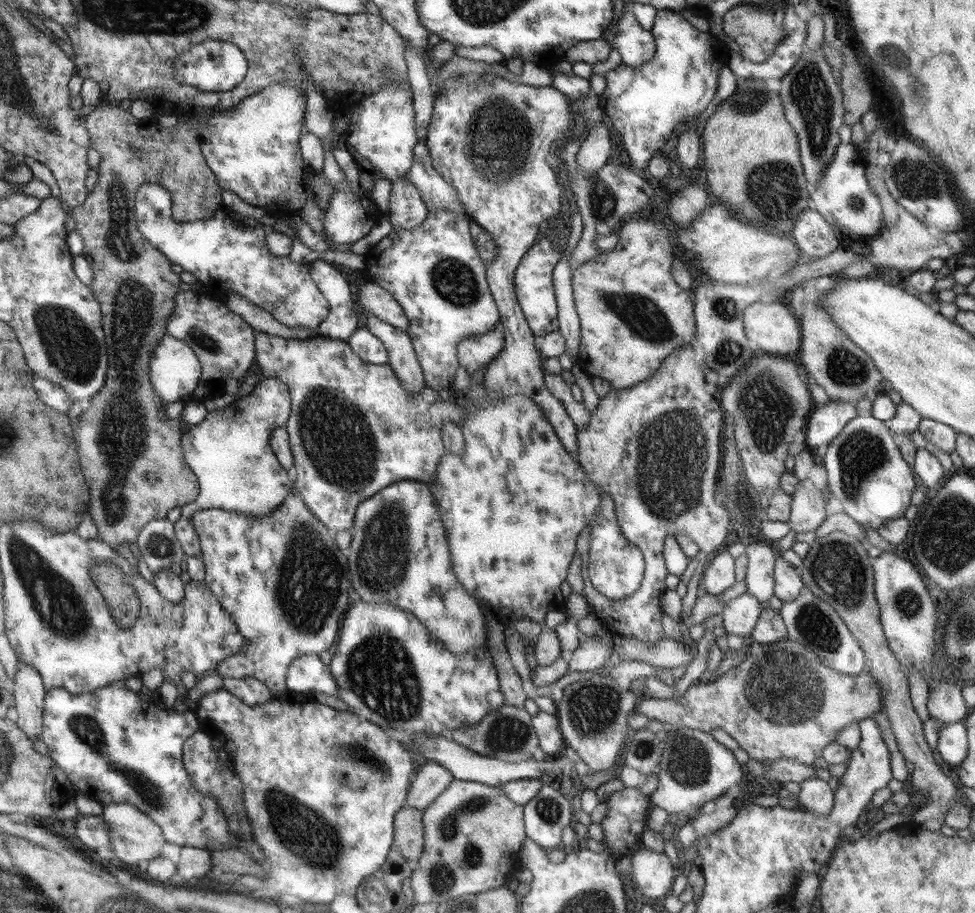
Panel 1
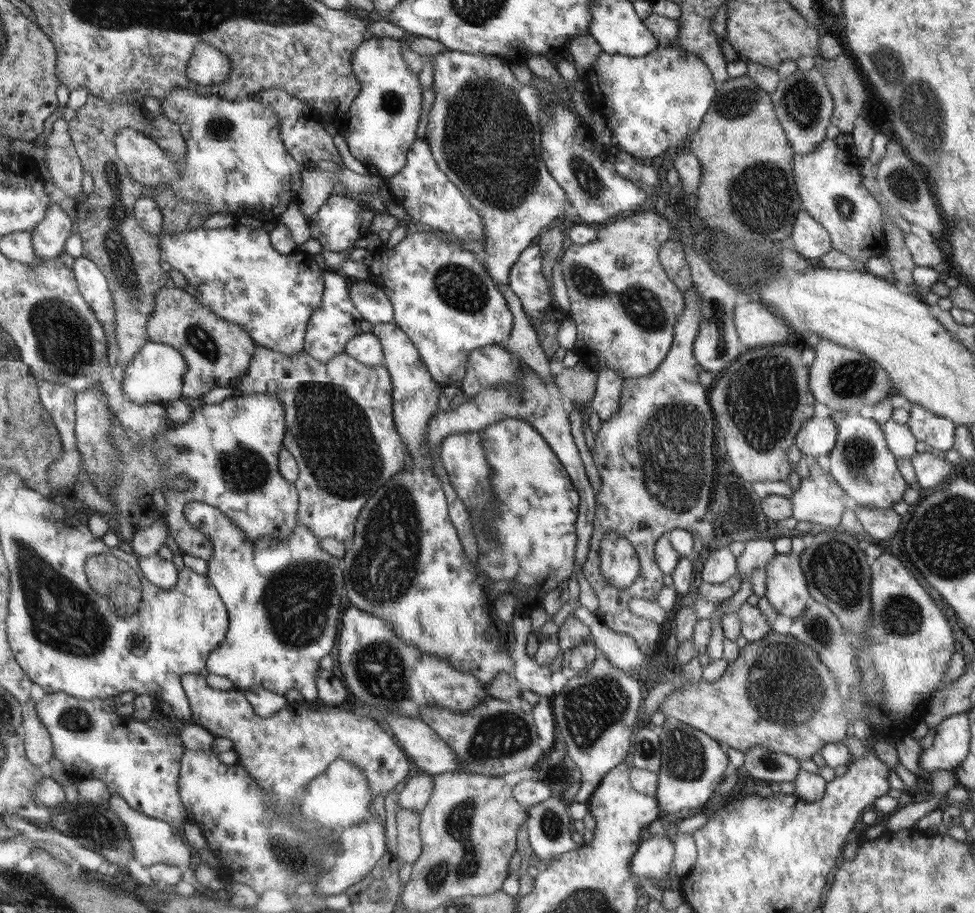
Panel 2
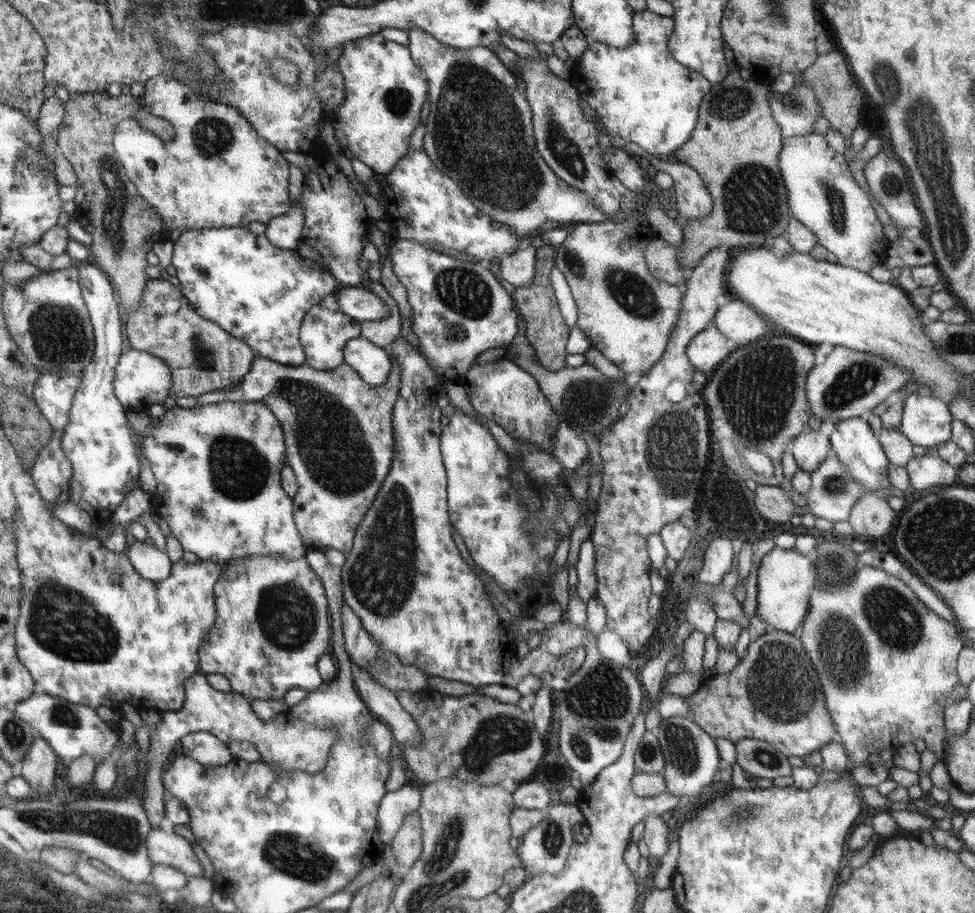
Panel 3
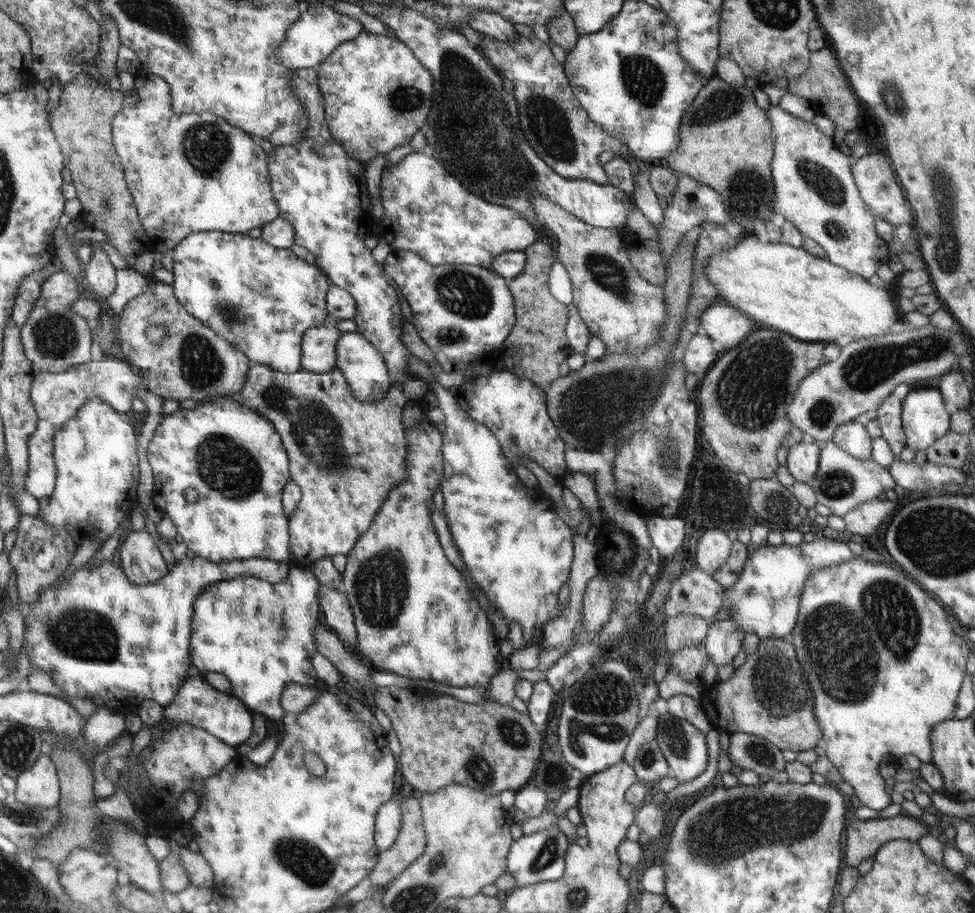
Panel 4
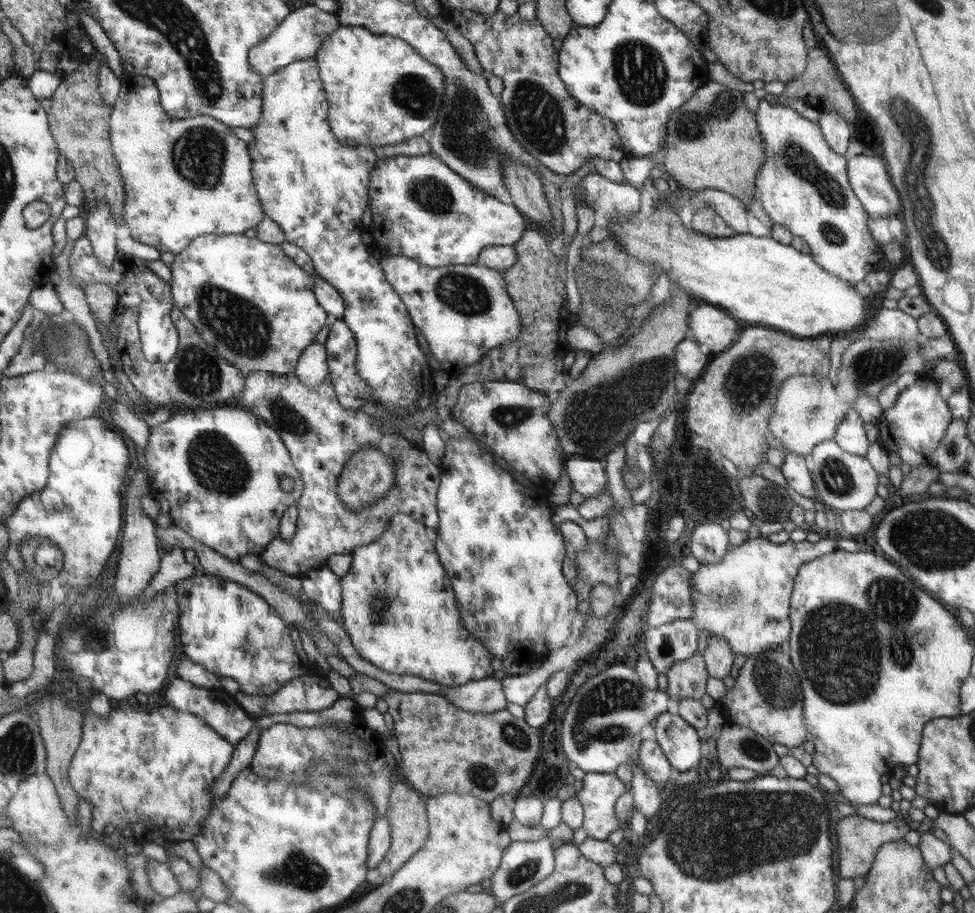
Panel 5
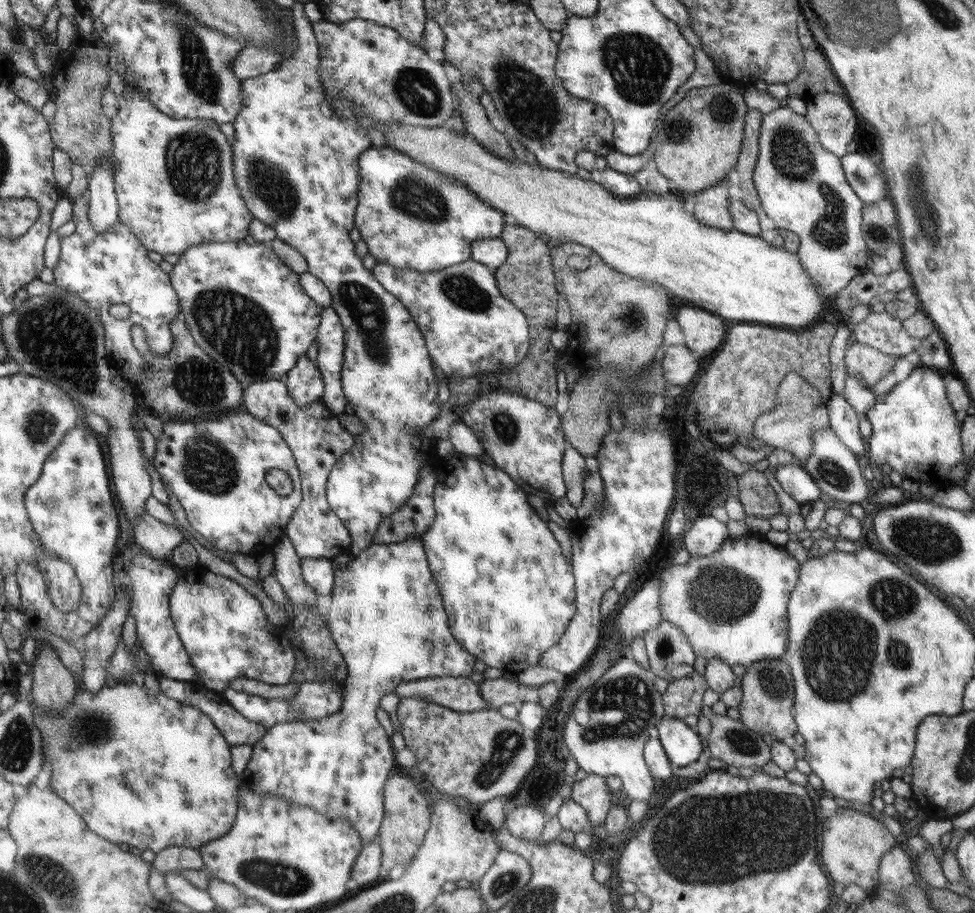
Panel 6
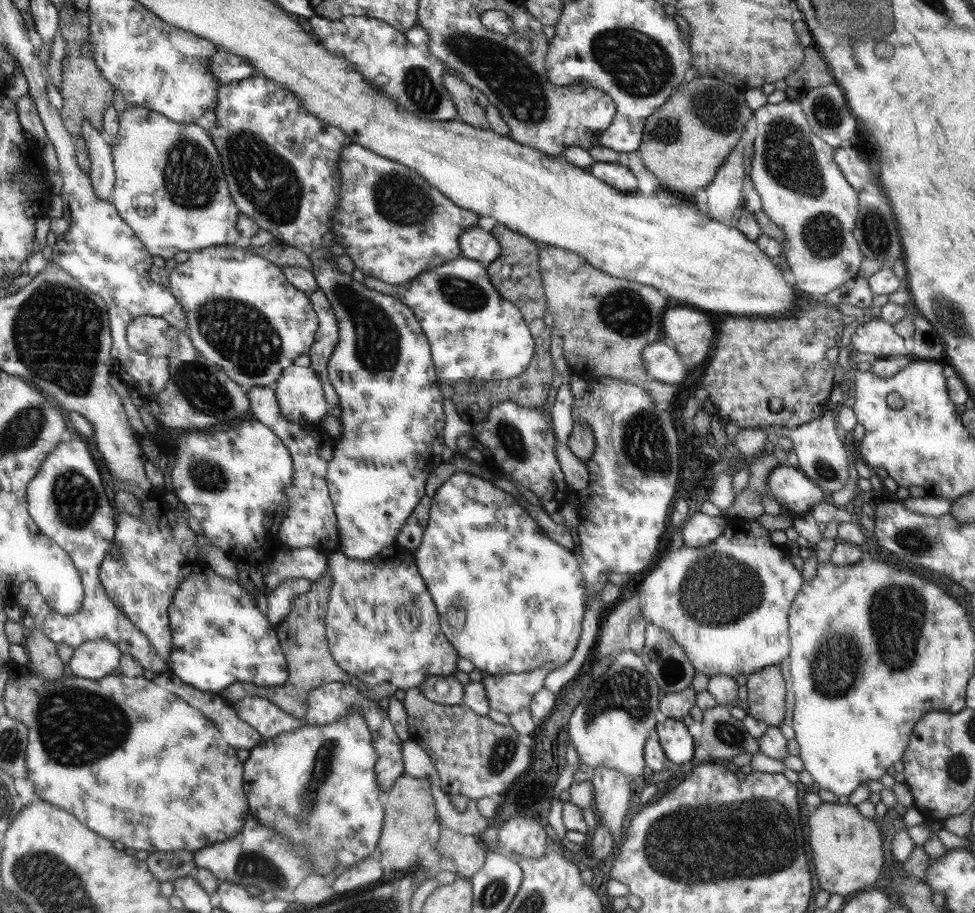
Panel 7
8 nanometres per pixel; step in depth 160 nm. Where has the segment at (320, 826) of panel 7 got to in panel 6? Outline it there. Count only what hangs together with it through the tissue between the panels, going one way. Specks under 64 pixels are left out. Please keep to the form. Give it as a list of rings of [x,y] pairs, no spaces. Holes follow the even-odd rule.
[[[413,534],[405,538],[402,542],[390,543],[385,545],[372,544],[361,554],[354,557],[353,561],[344,563],[344,566],[335,567],[335,584],[332,589],[331,597],[332,604],[325,614],[327,617],[327,629],[330,630],[332,638],[335,639],[336,646],[343,654],[344,660],[347,663],[347,678],[343,682],[343,706],[339,713],[318,720],[308,721],[293,721],[276,724],[267,728],[267,732],[262,740],[252,745],[252,757],[248,761],[247,767],[243,770],[241,782],[246,786],[251,786],[252,792],[256,794],[277,794],[283,798],[288,804],[299,804],[299,806],[309,806],[318,814],[326,819],[336,821],[340,816],[354,827],[358,832],[360,838],[363,839],[363,844],[366,846],[379,834],[382,828],[383,819],[386,817],[386,807],[383,802],[383,790],[386,788],[388,774],[393,766],[396,766],[395,750],[391,739],[386,735],[384,727],[380,725],[376,717],[376,711],[380,708],[380,701],[386,694],[391,694],[396,691],[396,688],[404,683],[411,681],[418,681],[423,678],[432,677],[468,677],[472,672],[472,664],[474,664],[474,656],[472,656],[455,638],[454,632],[450,627],[450,619],[447,615],[447,609],[443,605],[443,598],[439,592],[438,582],[435,581],[434,574],[432,574],[431,567],[428,566],[426,547],[421,541],[422,534]]]

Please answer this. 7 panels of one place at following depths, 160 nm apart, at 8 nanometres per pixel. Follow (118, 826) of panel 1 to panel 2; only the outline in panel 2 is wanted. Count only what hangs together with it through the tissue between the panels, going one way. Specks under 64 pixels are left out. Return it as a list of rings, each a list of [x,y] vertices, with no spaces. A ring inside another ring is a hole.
[[[112,795],[107,806],[124,823],[127,836],[131,840],[134,858],[144,869],[147,870],[154,864],[170,864],[180,869],[191,865],[190,846],[183,837],[174,832],[171,824],[134,810],[120,795]]]

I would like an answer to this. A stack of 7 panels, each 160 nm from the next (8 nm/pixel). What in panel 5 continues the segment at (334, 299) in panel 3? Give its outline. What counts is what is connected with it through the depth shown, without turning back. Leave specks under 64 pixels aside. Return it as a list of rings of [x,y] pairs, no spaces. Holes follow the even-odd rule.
[[[317,342],[313,343],[303,351],[294,373],[308,388],[317,388],[330,376],[327,358],[326,347]]]

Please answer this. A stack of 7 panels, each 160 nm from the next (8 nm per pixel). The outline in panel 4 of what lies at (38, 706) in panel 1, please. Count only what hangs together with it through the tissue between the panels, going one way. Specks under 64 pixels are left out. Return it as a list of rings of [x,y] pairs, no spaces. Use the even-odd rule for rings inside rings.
[[[49,755],[39,757],[36,764],[15,778],[16,789],[12,800],[25,804],[26,808],[54,808],[62,800],[62,790],[56,767]]]

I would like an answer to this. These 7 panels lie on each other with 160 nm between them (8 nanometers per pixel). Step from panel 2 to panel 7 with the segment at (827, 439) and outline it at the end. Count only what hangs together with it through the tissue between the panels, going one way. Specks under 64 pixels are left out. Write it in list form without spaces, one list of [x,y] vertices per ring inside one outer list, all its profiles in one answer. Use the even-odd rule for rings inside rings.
[[[780,464],[770,471],[768,489],[771,496],[791,513],[803,517],[814,504],[824,500],[823,490],[802,471],[789,464]]]

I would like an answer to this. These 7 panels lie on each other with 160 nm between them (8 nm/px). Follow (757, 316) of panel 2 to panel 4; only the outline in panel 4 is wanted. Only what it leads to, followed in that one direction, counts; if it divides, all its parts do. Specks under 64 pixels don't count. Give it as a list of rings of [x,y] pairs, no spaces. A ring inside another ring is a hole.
[[[721,301],[714,302],[704,310],[699,321],[708,337],[724,352],[736,346],[754,330],[754,324],[746,313]]]

